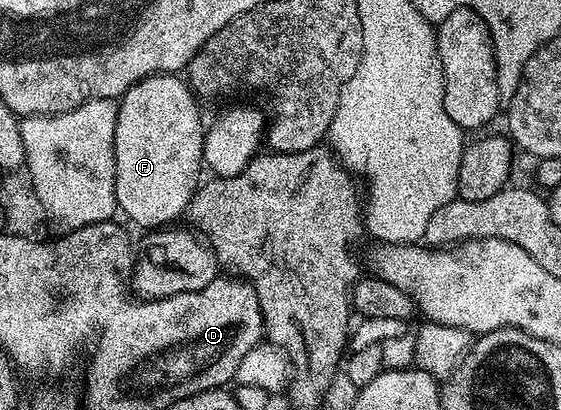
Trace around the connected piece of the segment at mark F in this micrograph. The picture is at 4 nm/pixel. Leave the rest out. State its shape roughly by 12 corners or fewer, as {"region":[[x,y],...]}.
{"region":[[177,75],[119,99],[119,211],[187,211],[204,166],[199,101]]}

